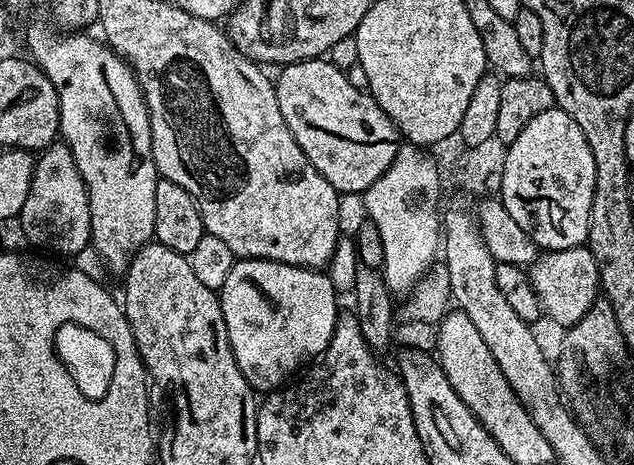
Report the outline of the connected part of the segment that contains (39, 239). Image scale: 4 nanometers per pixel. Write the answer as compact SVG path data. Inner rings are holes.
M51 143L35 158L28 201L24 201L24 209L19 215L18 223L32 244L52 253L73 257L91 244L88 193L84 181L78 176L76 161L65 143Z

